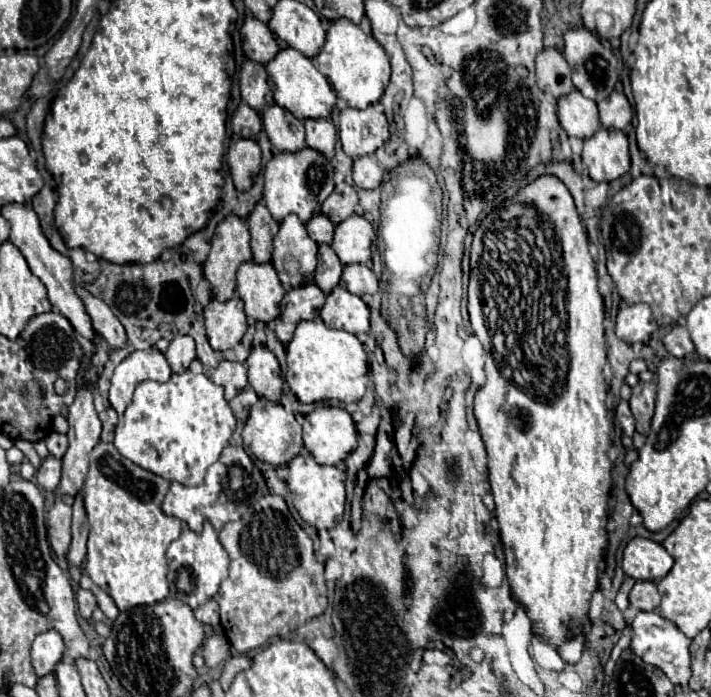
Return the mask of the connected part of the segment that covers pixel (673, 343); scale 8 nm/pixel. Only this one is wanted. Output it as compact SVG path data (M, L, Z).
M673 325L669 329L669 333L663 337L663 345L675 357L685 357L685 355L695 351L695 345L693 345L693 341L689 337L689 331L685 327L681 327L681 325Z

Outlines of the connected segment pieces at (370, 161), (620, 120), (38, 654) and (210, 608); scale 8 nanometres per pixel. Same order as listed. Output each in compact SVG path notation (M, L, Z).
M375 155L359 157L353 161L353 181L361 189L377 189L383 179L383 169L379 167Z
M613 93L599 103L599 117L605 129L625 129L631 123L633 109L623 93Z
M55 629L39 633L33 639L33 649L31 649L31 659L33 659L35 673L39 677L43 677L47 673L53 673L55 665L63 659L63 651L65 651L63 637Z
M209 599L205 605L197 607L195 609L195 617L201 621L201 623L207 623L211 627L219 625L219 605L215 603L215 599Z

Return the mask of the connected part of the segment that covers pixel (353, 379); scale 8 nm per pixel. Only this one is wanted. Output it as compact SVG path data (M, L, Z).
M301 321L295 329L291 343L287 345L287 373L285 381L291 393L301 403L341 401L355 403L365 395L367 387L367 353L363 343L339 329L327 327L323 321Z

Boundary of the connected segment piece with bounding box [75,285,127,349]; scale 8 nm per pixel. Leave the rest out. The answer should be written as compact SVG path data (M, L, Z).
M77 285L75 287L77 297L83 301L87 315L91 317L91 325L97 333L101 333L107 343L111 345L111 349L121 349L125 347L125 329L121 325L121 321L117 321L117 317L113 315L113 311L109 309L109 305L105 305L105 301L101 301L99 297L93 297L85 287Z

